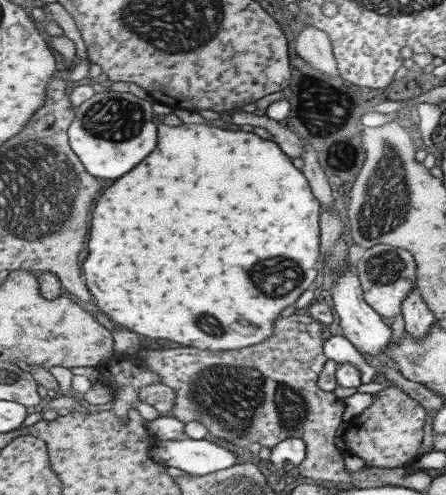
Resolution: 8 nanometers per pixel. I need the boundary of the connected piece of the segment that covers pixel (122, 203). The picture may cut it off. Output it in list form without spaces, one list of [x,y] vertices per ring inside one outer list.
[[[160,125],[160,143],[158,149],[134,169],[126,177],[118,179],[112,187],[104,191],[100,197],[96,211],[94,211],[94,225],[90,233],[88,245],[90,257],[83,263],[86,274],[86,285],[90,286],[90,293],[94,294],[100,310],[120,326],[143,337],[152,339],[168,339],[176,343],[185,344],[200,350],[212,352],[250,348],[250,345],[261,344],[262,341],[273,336],[274,319],[280,315],[282,309],[298,295],[308,290],[308,285],[316,277],[314,263],[318,259],[318,201],[312,197],[304,175],[290,165],[290,159],[280,151],[277,142],[265,140],[262,135],[246,133],[240,130],[224,130],[218,126],[182,125],[170,127]]]

